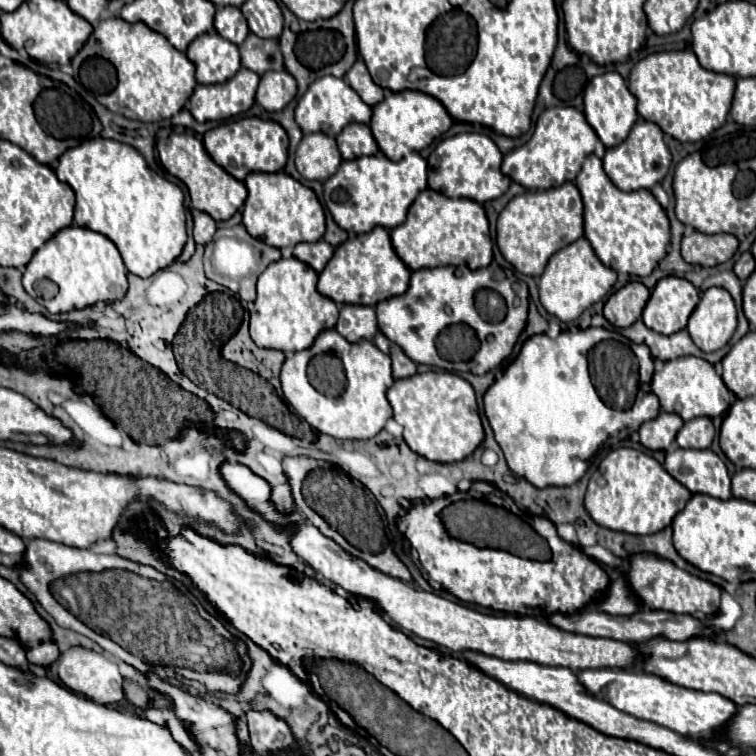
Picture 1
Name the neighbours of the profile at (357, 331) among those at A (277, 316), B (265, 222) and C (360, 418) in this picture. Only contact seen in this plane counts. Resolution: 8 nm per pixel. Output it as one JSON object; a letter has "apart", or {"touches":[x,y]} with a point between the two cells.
{"A":{"touches":[337,316]},"B":"apart","C":{"touches":[350,340]}}

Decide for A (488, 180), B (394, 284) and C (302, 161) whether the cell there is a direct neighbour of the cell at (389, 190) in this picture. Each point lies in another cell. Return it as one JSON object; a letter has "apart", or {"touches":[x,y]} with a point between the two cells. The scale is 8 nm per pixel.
{"A":{"touches":[427,173]},"B":{"touches":[370,230]},"C":{"touches":[335,172]}}

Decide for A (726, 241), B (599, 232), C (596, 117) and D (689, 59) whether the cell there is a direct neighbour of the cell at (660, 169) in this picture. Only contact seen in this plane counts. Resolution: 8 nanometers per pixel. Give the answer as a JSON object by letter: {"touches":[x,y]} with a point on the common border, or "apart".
{"A":"apart","B":{"touches":[620,188]},"C":{"touches":[622,139]},"D":{"touches":[654,122]}}

